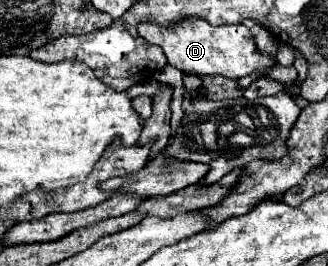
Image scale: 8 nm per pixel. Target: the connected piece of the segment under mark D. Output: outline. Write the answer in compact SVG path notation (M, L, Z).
M190 19L190 21L182 21L174 27L158 27L152 23L140 23L138 33L148 43L162 47L164 55L168 57L168 65L176 67L182 73L222 75L228 79L248 77L252 73L258 73L260 77L268 77L268 71L276 65L274 55L264 55L258 51L256 41L246 25L212 27L206 21Z

